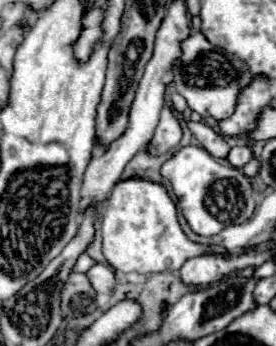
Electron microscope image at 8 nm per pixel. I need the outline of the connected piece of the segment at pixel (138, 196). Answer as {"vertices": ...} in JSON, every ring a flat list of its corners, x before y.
{"vertices":[[127,180,113,188,111,202,105,204,101,232,103,254,107,262,119,272,175,272,181,268,181,264,185,264,185,260,201,256,201,252,227,254,227,250,221,246,191,242,177,224,177,210,167,190,161,184,153,184,149,180]]}

